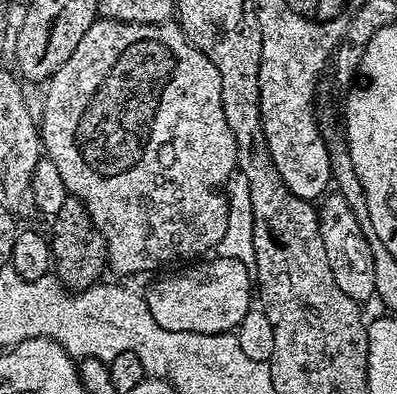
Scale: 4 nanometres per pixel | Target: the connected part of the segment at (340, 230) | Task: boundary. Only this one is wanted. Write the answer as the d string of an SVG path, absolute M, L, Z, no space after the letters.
M339 194L325 195L319 201L318 211L322 246L326 246L326 262L330 262L330 274L334 274L338 290L342 290L342 294L346 294L354 301L365 302L364 300L368 299L371 301L376 295L374 258L368 248L368 236L361 221L350 210L346 198L342 198Z

